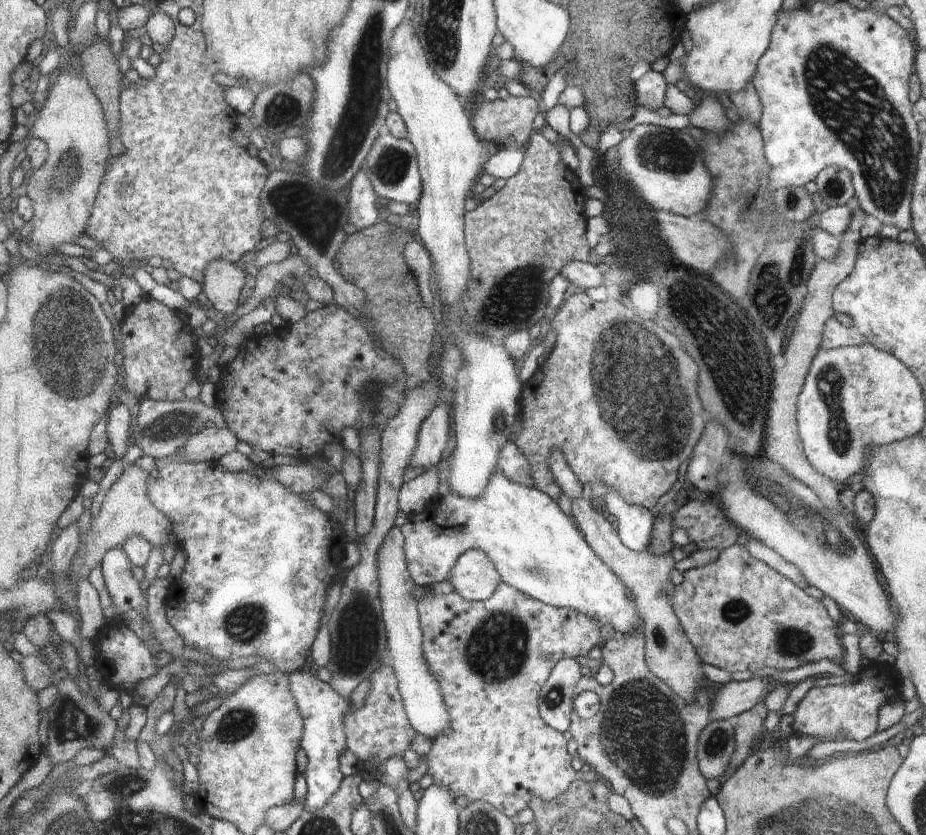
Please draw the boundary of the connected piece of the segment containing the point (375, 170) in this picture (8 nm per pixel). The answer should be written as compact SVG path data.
M384 129L375 140L374 146L368 151L366 162L362 168L377 196L390 201L405 202L415 207L423 191L419 173L417 152L414 145L406 138L399 139L389 130Z

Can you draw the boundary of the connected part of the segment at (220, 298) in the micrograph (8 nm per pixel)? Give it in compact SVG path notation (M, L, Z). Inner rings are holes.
M226 259L213 260L207 266L205 283L201 285L219 316L233 315L241 305L247 268L244 263Z

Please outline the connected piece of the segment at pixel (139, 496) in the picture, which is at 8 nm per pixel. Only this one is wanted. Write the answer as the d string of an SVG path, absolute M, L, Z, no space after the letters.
M132 463L127 466L116 483L105 496L102 508L92 521L90 530L86 533L86 542L78 560L75 562L75 585L79 578L89 576L93 568L101 565L106 553L112 549L121 549L132 535L145 536L155 547L166 545L174 538L173 520L168 513L159 509L149 493L149 484L154 480L152 474L140 466Z

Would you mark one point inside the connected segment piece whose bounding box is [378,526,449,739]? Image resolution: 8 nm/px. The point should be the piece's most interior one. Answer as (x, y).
(422, 699)

